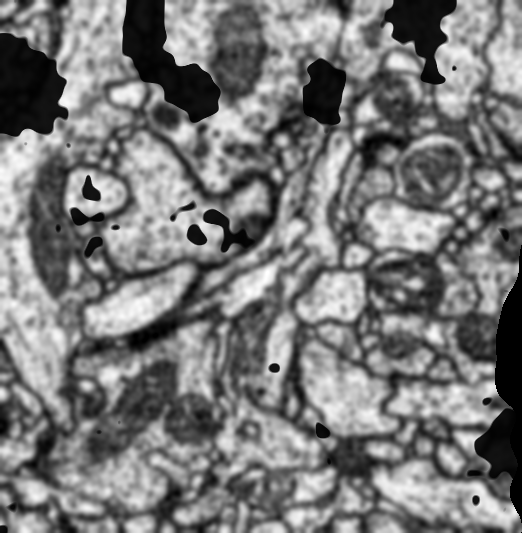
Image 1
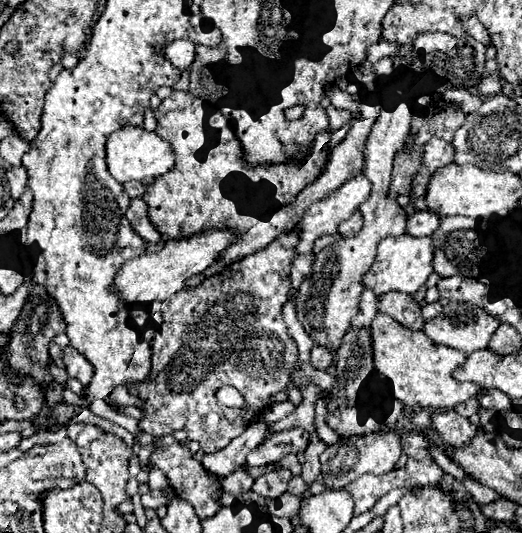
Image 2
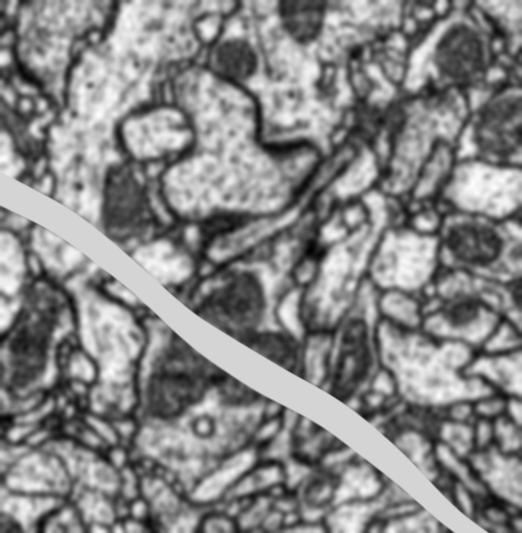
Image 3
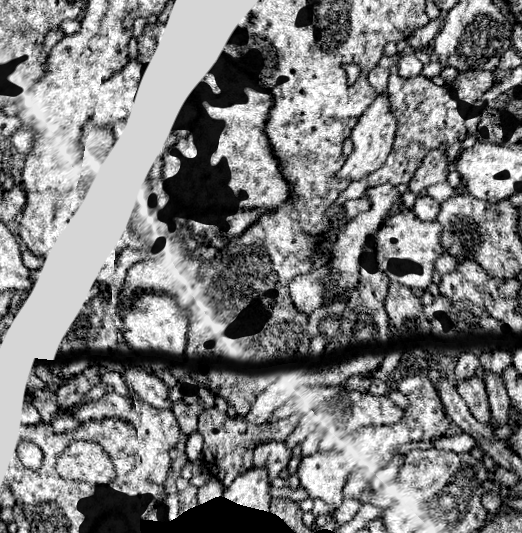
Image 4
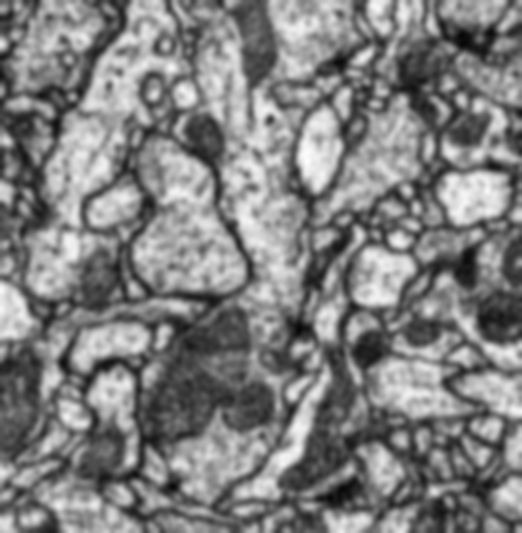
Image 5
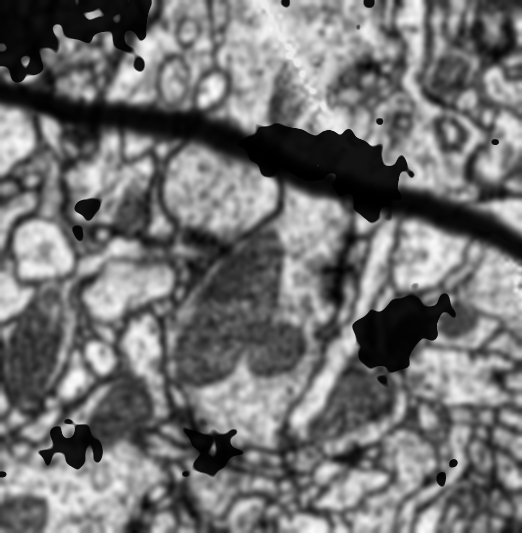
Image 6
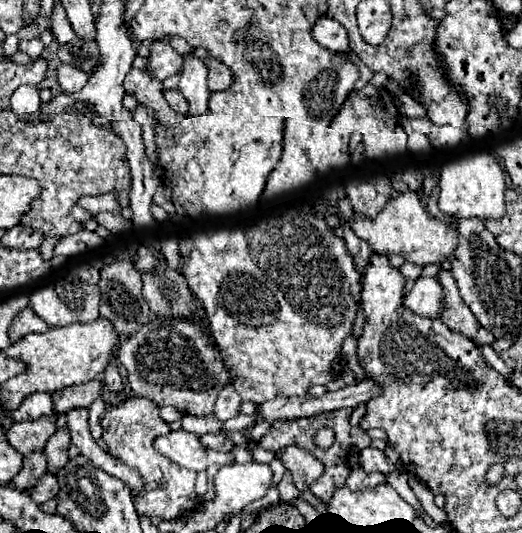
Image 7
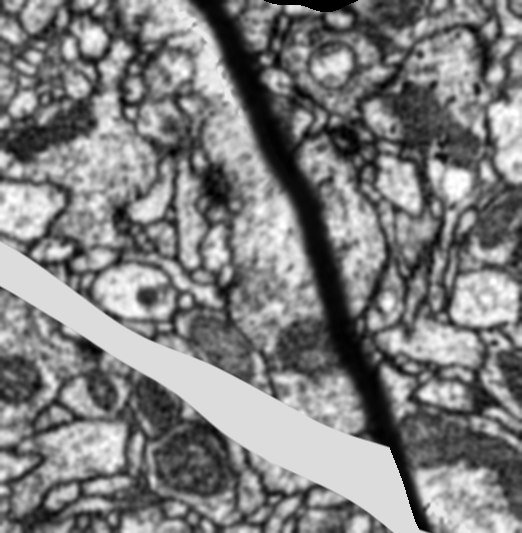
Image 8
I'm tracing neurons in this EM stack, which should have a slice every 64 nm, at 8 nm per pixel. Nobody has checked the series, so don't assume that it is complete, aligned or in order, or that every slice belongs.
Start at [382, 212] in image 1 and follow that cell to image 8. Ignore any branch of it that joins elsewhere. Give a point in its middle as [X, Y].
[24, 211]

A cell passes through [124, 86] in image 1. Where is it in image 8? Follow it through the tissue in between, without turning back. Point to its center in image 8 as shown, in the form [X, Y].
[276, 81]

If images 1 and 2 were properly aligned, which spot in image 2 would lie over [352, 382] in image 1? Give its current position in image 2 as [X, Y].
[415, 350]

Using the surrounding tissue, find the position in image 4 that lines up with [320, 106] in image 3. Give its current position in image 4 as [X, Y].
[337, 107]

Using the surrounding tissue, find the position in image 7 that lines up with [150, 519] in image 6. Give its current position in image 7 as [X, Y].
[392, 459]

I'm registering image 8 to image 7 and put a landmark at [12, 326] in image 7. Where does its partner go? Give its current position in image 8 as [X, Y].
[39, 416]

